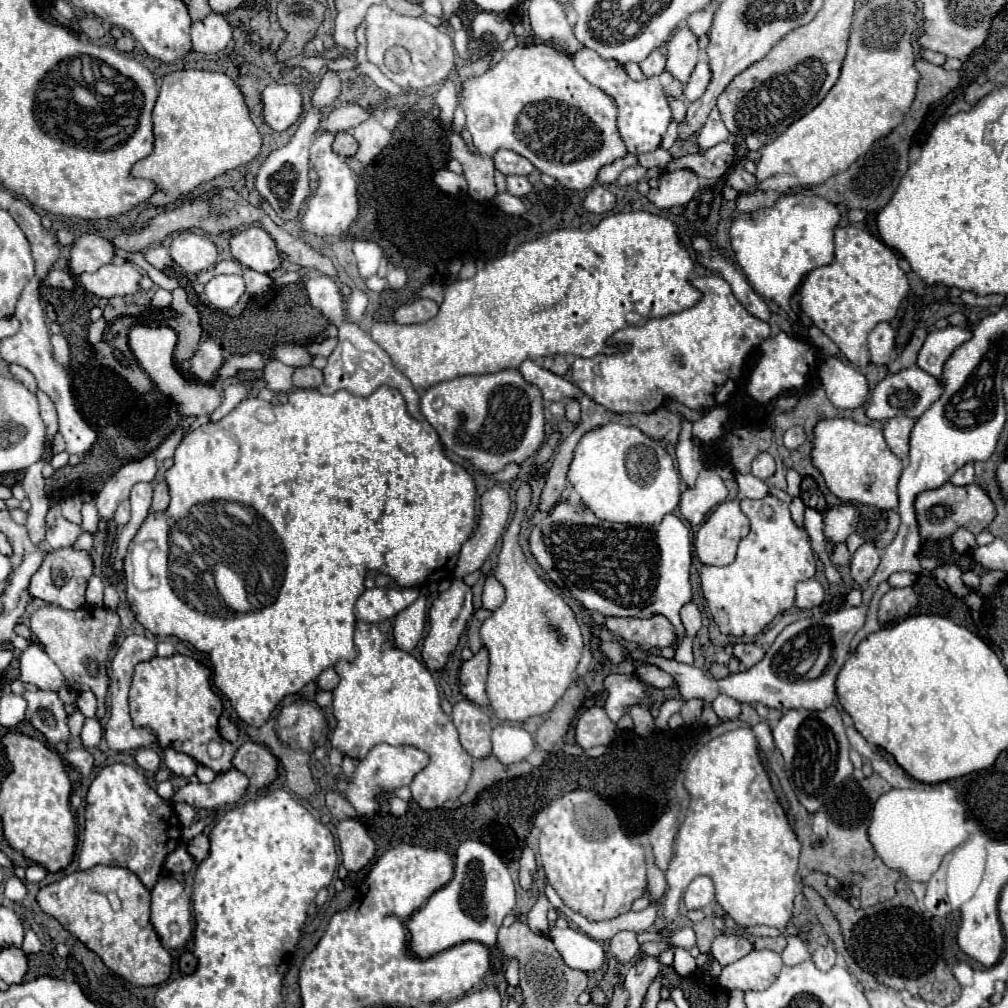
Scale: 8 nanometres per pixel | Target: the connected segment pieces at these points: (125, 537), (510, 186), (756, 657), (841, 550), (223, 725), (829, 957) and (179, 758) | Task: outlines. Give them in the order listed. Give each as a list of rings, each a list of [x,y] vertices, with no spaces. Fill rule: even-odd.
[[[141,482],[141,484],[135,484],[133,490],[131,490],[131,520],[127,522],[127,526],[123,528],[121,536],[119,536],[119,554],[123,556],[129,542],[133,540],[135,532],[139,530],[139,526],[143,524],[143,520],[147,518],[149,514],[149,504],[153,500],[153,486],[147,484],[147,482]]]
[[[507,176],[507,192],[513,196],[527,196],[533,190],[533,184],[527,176]]]
[[[735,642],[733,656],[741,662],[743,668],[749,670],[753,664],[757,664],[765,656],[765,650],[763,650],[763,646],[759,646],[755,642]]]
[[[837,544],[835,550],[833,550],[831,562],[833,562],[835,566],[849,566],[849,560],[851,560],[851,554],[849,554],[847,546],[845,546],[845,544]]]
[[[219,718],[219,734],[227,740],[227,742],[235,742],[239,738],[239,730],[235,726],[235,722],[231,722],[229,718]]]
[[[823,946],[823,948],[817,948],[817,950],[813,952],[813,956],[811,956],[813,964],[817,964],[817,968],[819,968],[819,970],[823,970],[823,972],[827,972],[829,968],[833,968],[835,958],[837,958],[837,954],[835,954],[833,946]]]
[[[169,748],[165,752],[163,762],[165,762],[167,770],[171,770],[175,776],[181,776],[181,778],[191,778],[195,774],[195,768],[197,768],[197,762],[193,758],[189,758],[187,754],[175,752],[173,748]]]

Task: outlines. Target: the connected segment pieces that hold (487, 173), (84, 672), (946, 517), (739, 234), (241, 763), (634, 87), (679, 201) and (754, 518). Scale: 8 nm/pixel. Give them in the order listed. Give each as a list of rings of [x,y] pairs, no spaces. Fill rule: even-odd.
[[[459,134],[449,136],[449,150],[451,156],[457,158],[463,166],[463,176],[467,180],[469,186],[469,196],[473,196],[473,200],[477,202],[487,202],[489,198],[493,198],[497,194],[495,190],[495,166],[491,156],[483,156],[483,154],[471,154],[465,148],[465,142]]]
[[[45,606],[45,608],[37,608],[31,614],[29,628],[31,628],[31,634],[43,644],[47,656],[59,666],[59,670],[67,678],[67,684],[77,692],[91,690],[97,696],[97,702],[99,702],[97,718],[101,720],[107,712],[105,698],[109,690],[109,676],[107,676],[105,664],[109,656],[109,646],[119,628],[117,612],[107,608],[95,608],[95,606],[83,606],[79,610]]]
[[[945,482],[941,488],[921,492],[915,500],[915,512],[917,512],[917,528],[923,540],[949,538],[957,528],[967,528],[969,532],[979,534],[995,518],[995,506],[977,484],[953,486],[951,482]]]
[[[801,194],[783,196],[769,208],[759,208],[747,216],[735,218],[729,230],[731,248],[753,290],[777,302],[795,321],[796,314],[789,305],[791,294],[807,272],[833,260],[833,228],[837,222],[839,210],[825,198]]]
[[[247,740],[239,746],[233,756],[233,766],[249,778],[249,786],[261,790],[277,778],[277,758],[263,746],[253,740]]]
[[[589,48],[577,50],[573,54],[573,62],[575,62],[575,68],[581,72],[581,76],[589,84],[601,88],[605,94],[609,94],[615,100],[617,110],[619,110],[617,128],[619,128],[619,134],[621,134],[627,147],[627,155],[602,167],[597,178],[602,184],[610,184],[618,179],[624,169],[638,165],[637,156],[639,154],[653,152],[661,144],[661,138],[667,130],[667,124],[671,122],[671,110],[667,104],[667,94],[679,98],[683,92],[683,86],[669,72],[665,72],[665,78],[655,76],[655,78],[647,78],[643,82],[635,82],[627,76],[625,68],[619,62],[603,60],[603,58],[599,58],[597,52],[593,52]],[[663,86],[665,86],[665,92],[663,92]]]
[[[675,170],[659,178],[659,188],[649,190],[647,198],[657,208],[673,208],[689,204],[701,190],[701,180],[689,170]]]
[[[765,496],[761,500],[741,500],[741,510],[751,522],[751,532],[741,540],[739,554],[729,566],[705,566],[701,590],[719,630],[739,640],[753,640],[775,616],[795,604],[795,584],[815,576],[815,552],[805,528],[793,524],[789,504]]]

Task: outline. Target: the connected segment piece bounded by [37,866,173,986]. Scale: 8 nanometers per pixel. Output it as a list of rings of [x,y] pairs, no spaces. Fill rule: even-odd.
[[[93,866],[91,870],[77,870],[59,882],[43,886],[37,902],[43,912],[57,918],[93,950],[109,970],[135,986],[157,986],[169,978],[173,958],[161,944],[157,932],[153,932],[153,924],[149,924],[149,896],[151,890],[127,868]]]

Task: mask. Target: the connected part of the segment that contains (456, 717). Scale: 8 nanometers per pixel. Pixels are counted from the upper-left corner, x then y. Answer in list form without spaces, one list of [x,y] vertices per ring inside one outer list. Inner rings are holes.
[[[461,700],[453,706],[451,718],[469,756],[477,760],[491,756],[491,722],[479,706],[473,706],[469,700]]]

